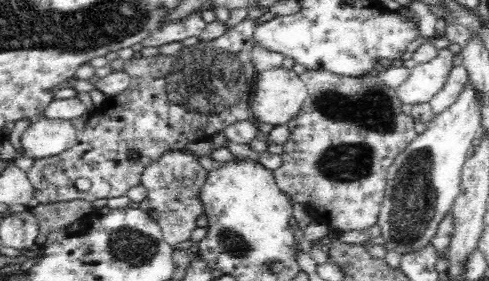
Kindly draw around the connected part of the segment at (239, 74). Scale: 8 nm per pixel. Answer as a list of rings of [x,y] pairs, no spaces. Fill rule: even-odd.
[[[245,19],[233,28],[227,28],[219,38],[184,46],[174,55],[157,54],[126,60],[123,70],[131,77],[130,85],[120,95],[108,97],[103,105],[95,108],[84,129],[77,133],[77,144],[72,150],[36,160],[28,171],[27,177],[34,190],[33,203],[73,199],[93,202],[122,197],[132,187],[142,184],[141,174],[164,153],[188,151],[186,146],[190,143],[210,142],[214,134],[222,132],[228,125],[248,121],[251,115],[249,103],[236,105],[236,101],[250,92],[258,73],[250,56],[252,47],[256,46],[252,34],[256,26],[255,19]],[[200,99],[208,101],[202,105]],[[224,99],[226,107],[236,105],[226,119],[224,113],[186,113],[186,121],[182,119],[182,107],[188,111],[200,111],[196,107],[212,107]],[[133,151],[139,153],[137,161],[130,159]],[[80,178],[92,182],[90,191],[78,191],[75,183]]]

